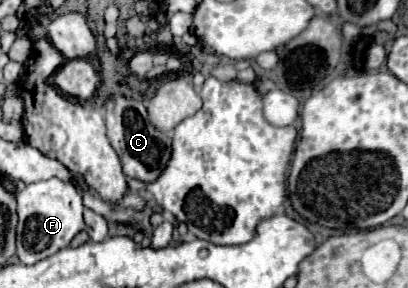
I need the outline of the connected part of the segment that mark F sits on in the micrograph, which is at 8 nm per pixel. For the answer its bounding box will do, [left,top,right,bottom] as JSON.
[16,178,84,264]

